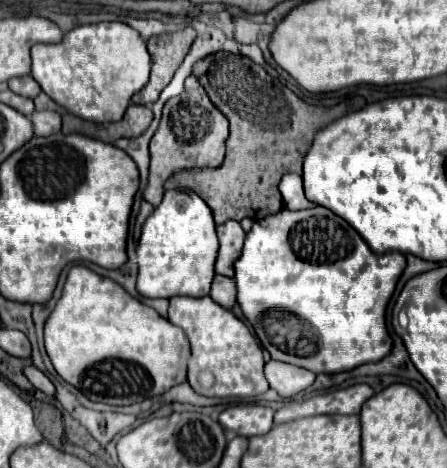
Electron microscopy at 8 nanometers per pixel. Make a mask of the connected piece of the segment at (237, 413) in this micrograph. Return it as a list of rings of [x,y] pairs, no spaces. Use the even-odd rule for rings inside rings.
[[[234,405],[220,413],[218,421],[224,429],[242,437],[264,435],[272,429],[274,409],[262,405]]]

